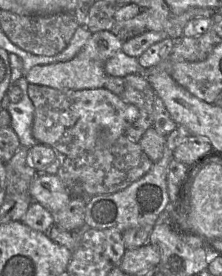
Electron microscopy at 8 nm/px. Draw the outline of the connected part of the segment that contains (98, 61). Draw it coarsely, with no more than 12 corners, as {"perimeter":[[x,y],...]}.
{"perimeter":[[93,33],[71,60],[32,67],[30,84],[105,88],[105,62],[123,41]]}

